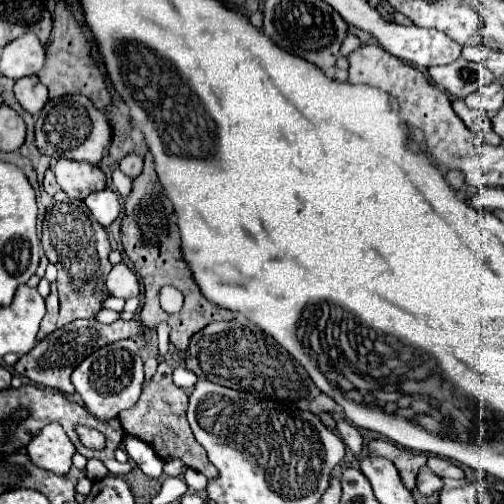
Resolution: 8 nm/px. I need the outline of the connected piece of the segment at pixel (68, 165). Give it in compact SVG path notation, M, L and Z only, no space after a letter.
M60 159L56 161L54 173L56 173L60 189L70 199L82 201L88 195L102 191L106 187L106 175L96 165L90 165L90 163Z

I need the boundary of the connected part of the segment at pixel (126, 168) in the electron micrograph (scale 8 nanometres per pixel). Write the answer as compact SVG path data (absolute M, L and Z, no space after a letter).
M136 153L124 157L124 159L120 161L120 171L122 171L124 175L128 175L130 179L136 179L136 177L142 173L142 159L140 159Z

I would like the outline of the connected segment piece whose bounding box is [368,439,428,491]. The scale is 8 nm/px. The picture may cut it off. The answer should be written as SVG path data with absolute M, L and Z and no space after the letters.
M372 441L368 445L368 453L370 455L378 455L378 457L386 457L390 459L396 469L400 471L400 477L402 477L402 483L412 491L416 487L416 475L418 471L426 465L426 455L422 453L410 453L408 449L402 449L390 441Z

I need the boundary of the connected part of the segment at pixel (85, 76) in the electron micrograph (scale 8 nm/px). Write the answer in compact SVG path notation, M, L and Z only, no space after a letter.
M58 1L56 19L54 19L54 35L52 35L50 45L46 47L46 63L38 71L38 79L48 87L50 99L80 93L80 95L86 95L98 109L104 109L110 103L106 75L98 67L96 55L90 57L90 53L92 53L92 39L88 37L88 29L76 23L72 13L66 9L66 5Z

